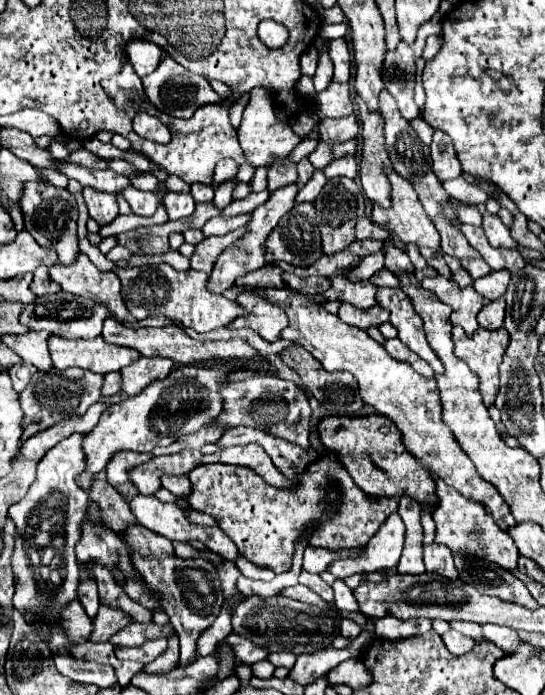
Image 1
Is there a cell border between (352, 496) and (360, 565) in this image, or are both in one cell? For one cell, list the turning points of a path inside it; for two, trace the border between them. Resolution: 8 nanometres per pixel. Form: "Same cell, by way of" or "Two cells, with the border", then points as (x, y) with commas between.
Two cells, with the border (362, 548), (365, 548), (365, 545), (375, 536), (379, 527), (393, 513), (398, 512)

